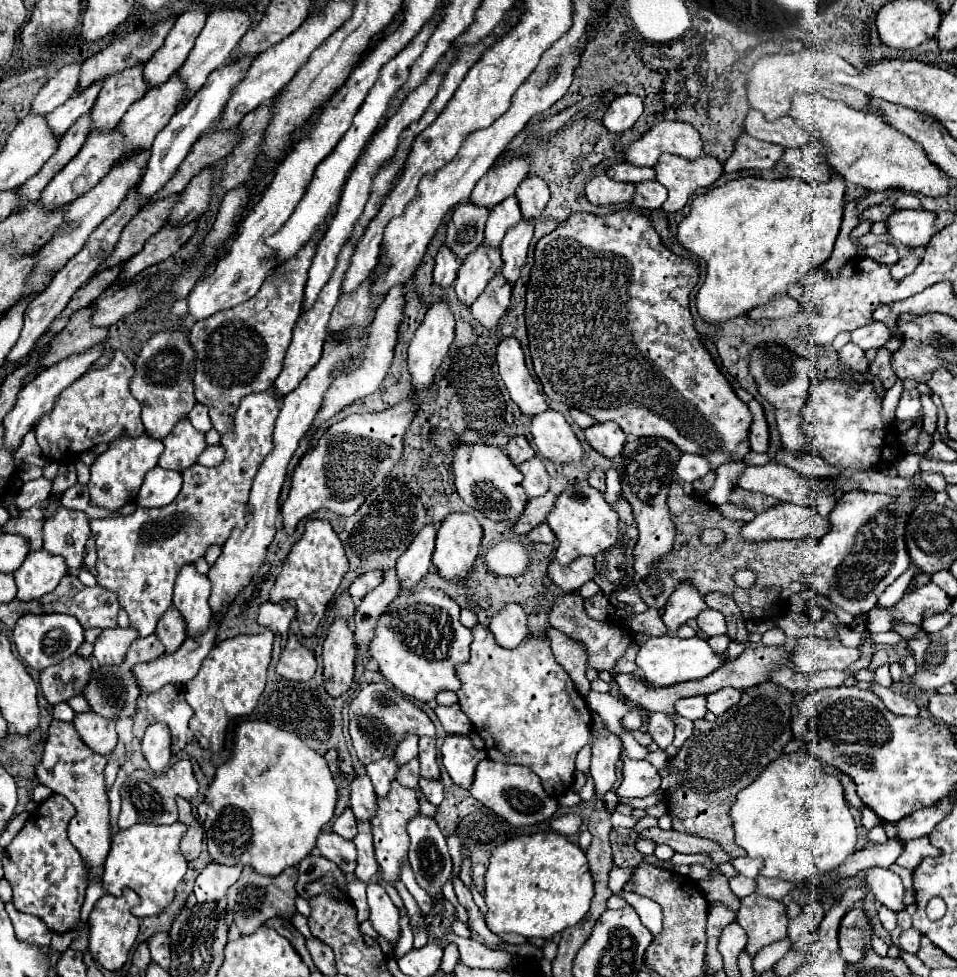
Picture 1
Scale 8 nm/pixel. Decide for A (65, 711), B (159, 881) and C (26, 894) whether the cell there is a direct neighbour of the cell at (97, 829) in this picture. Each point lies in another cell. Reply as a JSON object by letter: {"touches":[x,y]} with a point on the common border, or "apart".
{"A":{"touches":[61,720]},"B":{"touches":[106,857]},"C":{"touches":[68,833]}}

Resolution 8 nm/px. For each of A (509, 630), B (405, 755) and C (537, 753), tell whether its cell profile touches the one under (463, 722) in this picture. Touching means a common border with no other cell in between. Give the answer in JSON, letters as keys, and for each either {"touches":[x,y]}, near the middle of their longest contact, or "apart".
{"A":"apart","B":"apart","C":{"touches":[466,716]}}

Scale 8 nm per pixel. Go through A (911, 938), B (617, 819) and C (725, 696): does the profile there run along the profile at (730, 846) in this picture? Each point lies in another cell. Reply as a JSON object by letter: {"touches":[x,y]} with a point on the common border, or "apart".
{"A":"apart","B":"apart","C":{"touches":[731,706]}}

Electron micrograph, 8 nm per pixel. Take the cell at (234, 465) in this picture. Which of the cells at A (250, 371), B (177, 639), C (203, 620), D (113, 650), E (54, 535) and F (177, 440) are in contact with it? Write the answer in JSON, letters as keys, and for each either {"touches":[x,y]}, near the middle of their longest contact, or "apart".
{"A":{"touches":[240,403]},"B":{"touches":[160,617]},"C":{"touches":[176,579]},"D":{"touches":[135,629]},"E":{"touches":[89,526]},"F":{"touches":[188,467]}}

